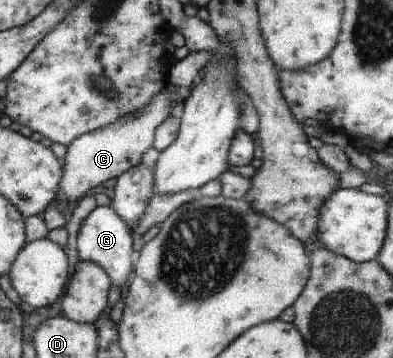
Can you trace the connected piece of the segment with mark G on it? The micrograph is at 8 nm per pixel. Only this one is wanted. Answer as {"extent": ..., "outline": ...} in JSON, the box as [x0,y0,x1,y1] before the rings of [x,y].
{"extent":[77,206,133,287],"outline":[[[96,206],[80,223],[77,235],[77,253],[81,261],[90,261],[105,270],[109,275],[110,282],[114,287],[122,287],[128,284],[128,279],[132,276],[133,261],[130,260],[132,253],[132,237],[125,222],[114,213],[112,207]]]}

